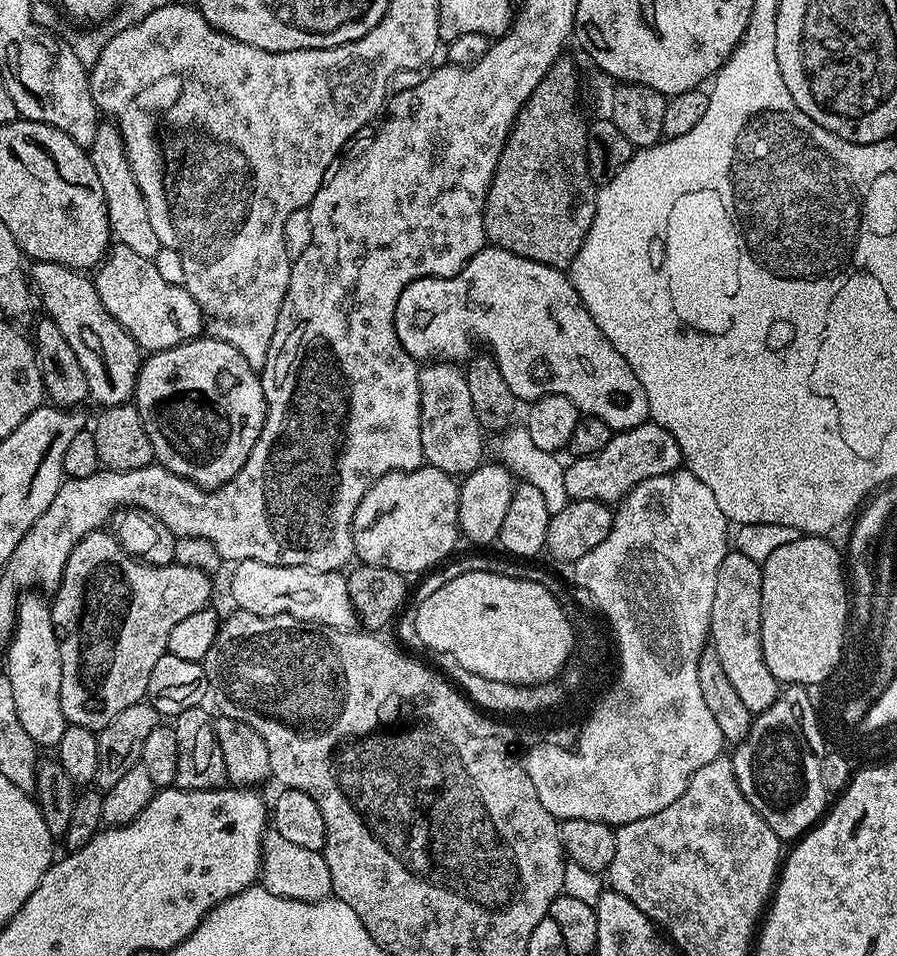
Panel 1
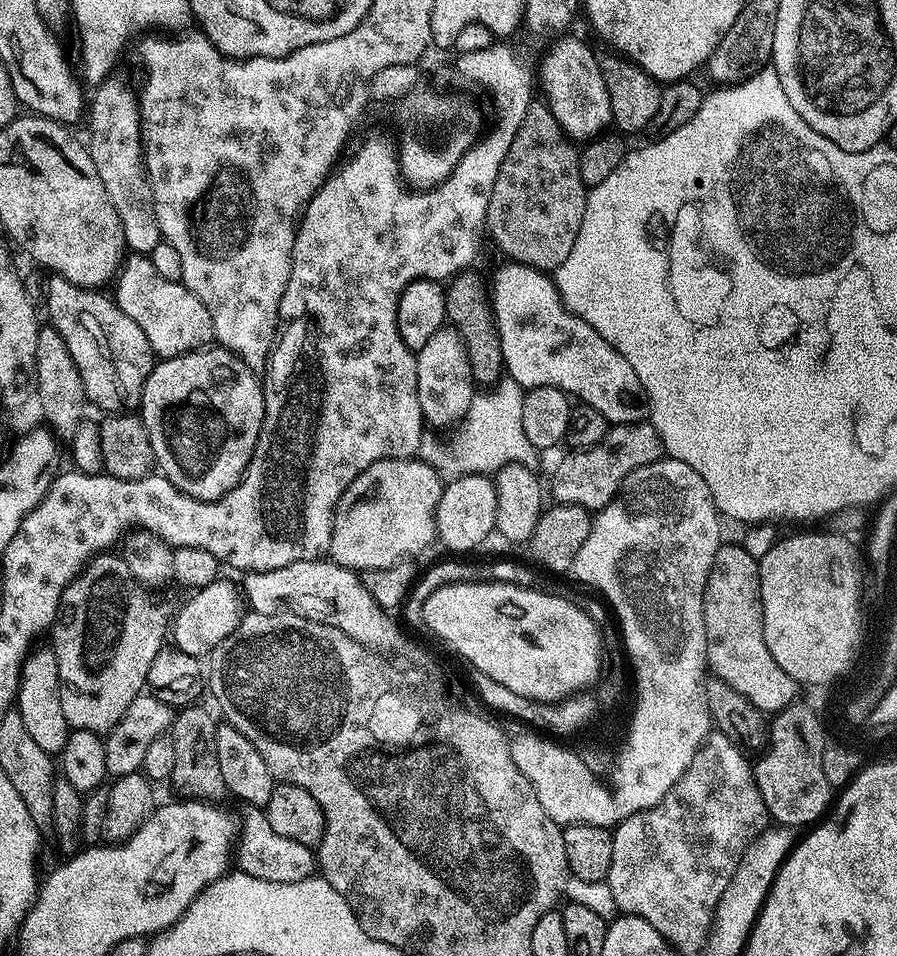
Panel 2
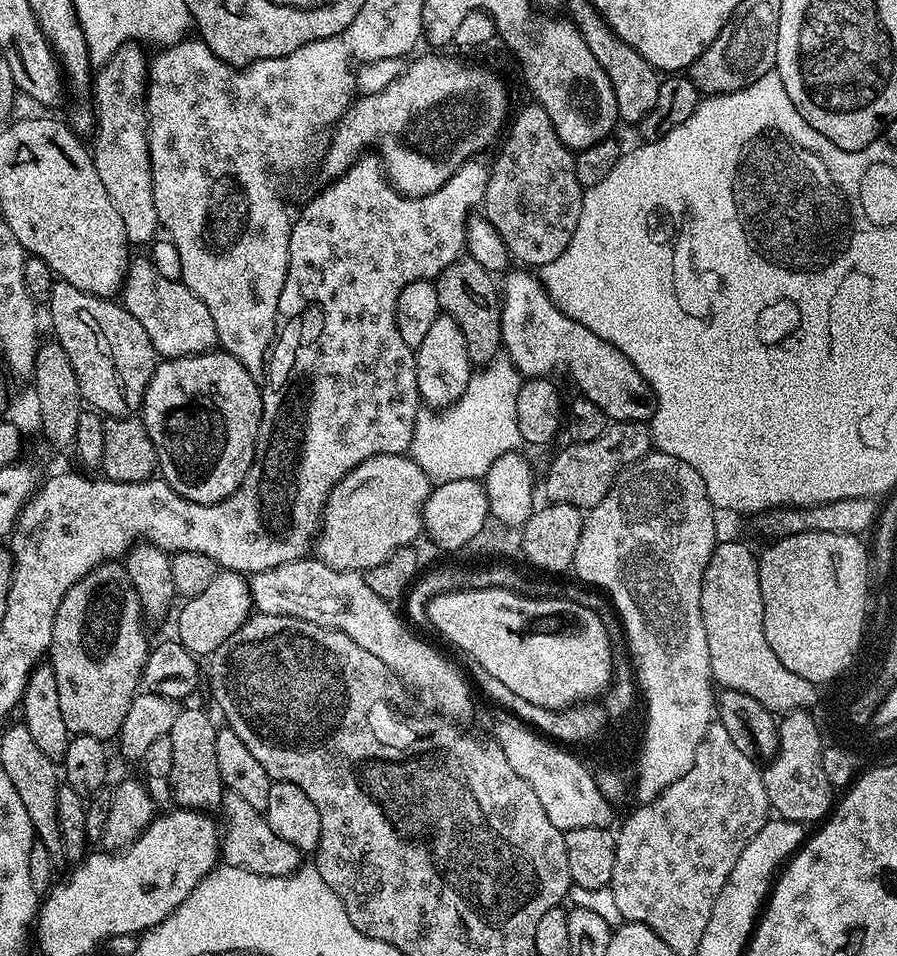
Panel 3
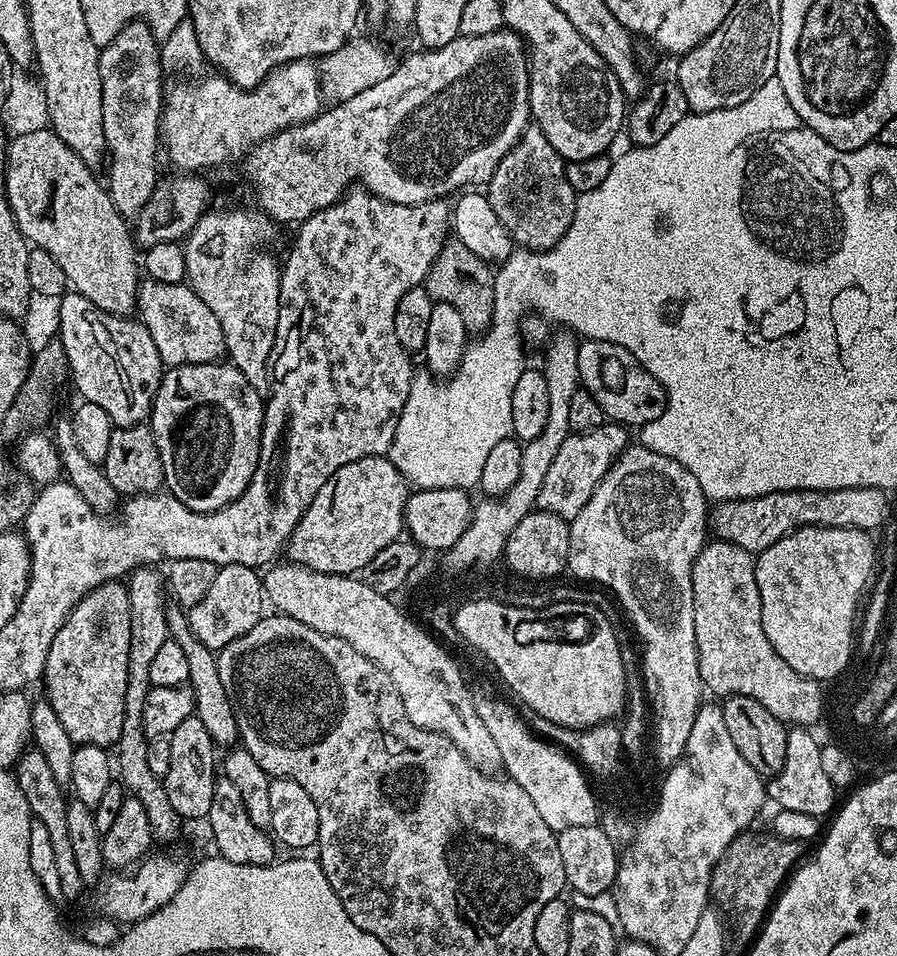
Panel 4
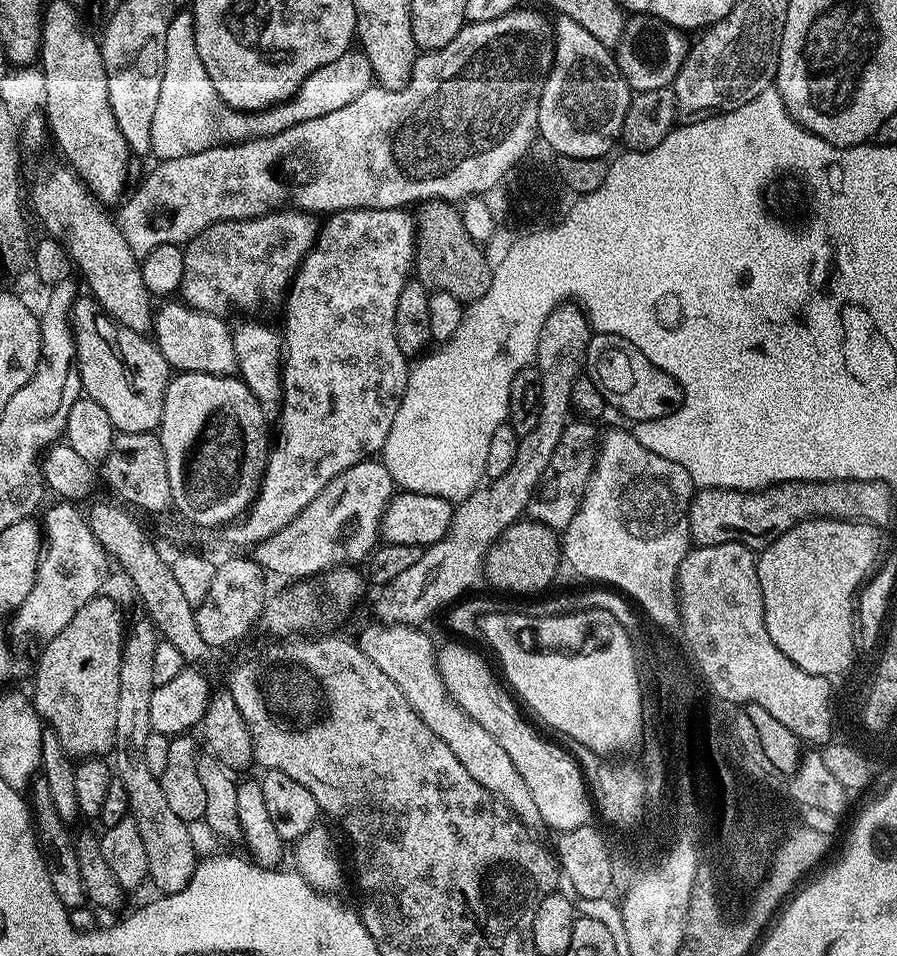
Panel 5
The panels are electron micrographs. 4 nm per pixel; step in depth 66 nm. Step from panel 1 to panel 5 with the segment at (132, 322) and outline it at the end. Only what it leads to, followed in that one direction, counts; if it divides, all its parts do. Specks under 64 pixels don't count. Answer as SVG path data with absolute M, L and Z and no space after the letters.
M176 298L161 304L164 305L155 309L150 332L156 347L166 358L169 369L176 372L201 372L219 376L230 376L236 372L232 331L230 324L223 320L225 318L223 315L203 312Z

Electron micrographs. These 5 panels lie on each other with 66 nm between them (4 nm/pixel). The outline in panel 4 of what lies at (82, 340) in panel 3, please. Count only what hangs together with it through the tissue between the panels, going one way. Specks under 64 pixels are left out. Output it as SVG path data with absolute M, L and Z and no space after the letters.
M68 290L60 296L61 316L58 343L62 349L66 368L72 371L72 380L81 392L83 399L94 406L102 406L106 414L110 414L113 425L118 428L129 428L135 424L145 423L151 417L152 403L165 374L166 365L158 354L158 346L154 346L154 338L150 338L150 330L136 318L125 318L106 314L75 290Z

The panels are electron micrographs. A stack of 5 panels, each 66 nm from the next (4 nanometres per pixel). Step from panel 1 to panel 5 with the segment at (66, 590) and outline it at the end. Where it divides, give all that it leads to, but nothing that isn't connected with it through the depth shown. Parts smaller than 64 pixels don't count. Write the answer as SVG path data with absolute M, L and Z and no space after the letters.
M98 594L90 602L86 602L86 606L82 606L82 610L78 610L78 614L74 614L74 618L70 618L70 622L66 627L58 633L54 639L47 641L43 645L44 648L40 652L40 661L36 664L36 685L33 686L31 692L31 701L36 706L40 719L47 725L51 731L56 733L58 742L62 742L62 750L66 750L69 756L73 758L104 758L115 749L116 739L114 738L114 725L116 716L118 715L118 674L120 673L120 659L122 658L122 650L124 649L124 638L126 635L126 620L124 624L124 616L120 613L120 608L105 594Z

